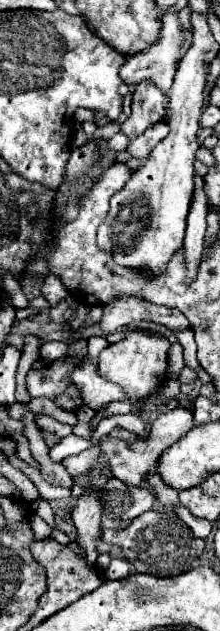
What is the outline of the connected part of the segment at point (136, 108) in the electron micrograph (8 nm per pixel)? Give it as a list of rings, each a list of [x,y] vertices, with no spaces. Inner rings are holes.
[[[140,83],[132,95],[132,115],[120,125],[120,129],[136,139],[150,125],[164,119],[164,95],[152,83]]]

